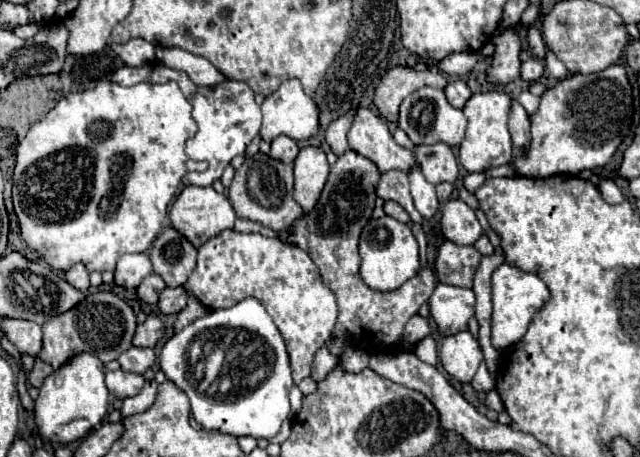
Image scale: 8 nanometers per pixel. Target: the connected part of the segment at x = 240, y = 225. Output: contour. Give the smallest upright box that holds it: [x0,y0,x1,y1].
[234,219,278,237]

